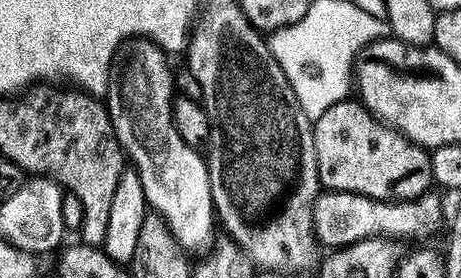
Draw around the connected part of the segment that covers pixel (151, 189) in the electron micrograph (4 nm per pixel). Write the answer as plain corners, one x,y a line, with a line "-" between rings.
146,36
122,42
111,62
105,105
116,138
130,165
141,176
145,200
160,214
184,252
210,251
216,237
217,215
211,199
204,155
186,143
175,127
173,103
177,97
169,55

